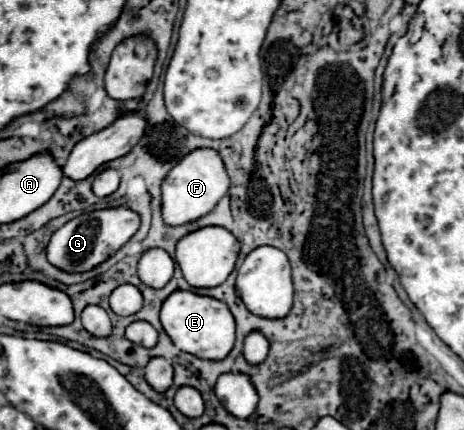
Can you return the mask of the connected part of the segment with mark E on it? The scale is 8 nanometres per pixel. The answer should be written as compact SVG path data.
M174 291L162 303L160 323L178 349L200 359L224 359L234 347L234 319L228 305L194 291Z

